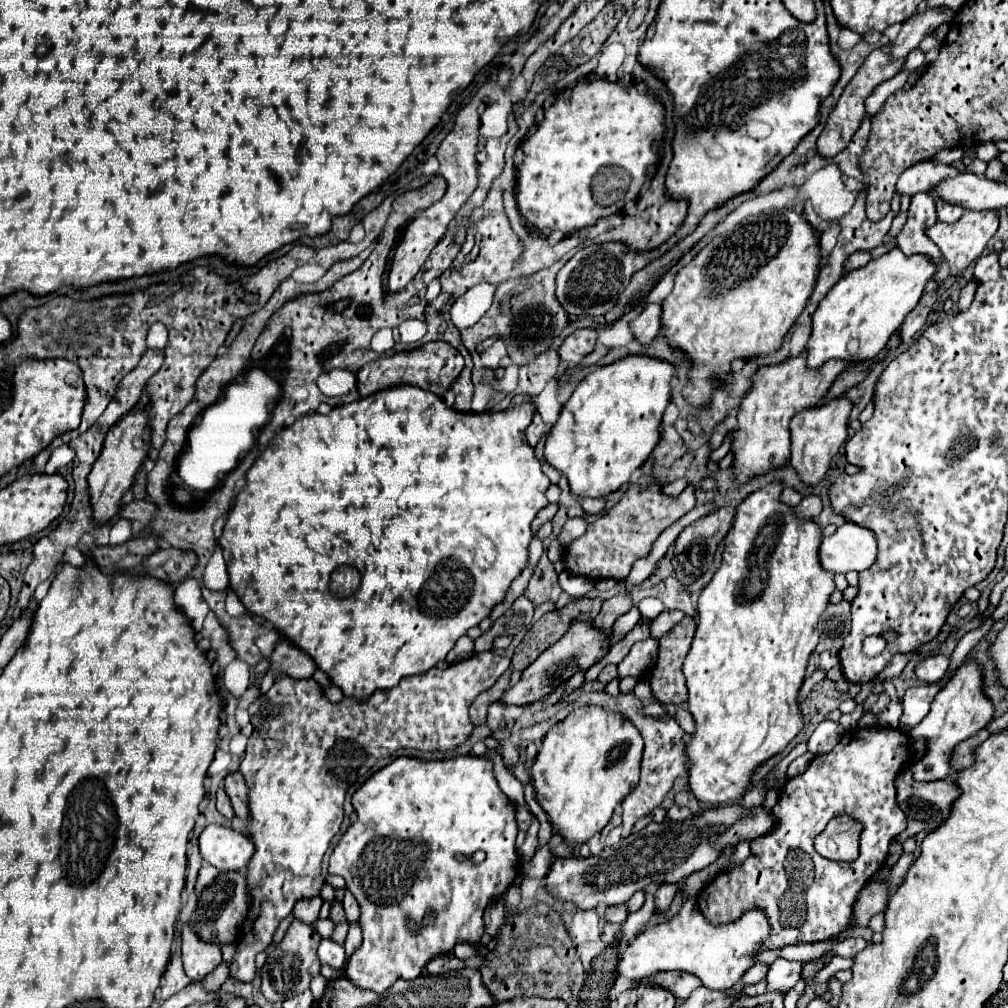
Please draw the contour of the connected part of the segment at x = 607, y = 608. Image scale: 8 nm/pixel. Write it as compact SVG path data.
M619 593L619 595L615 595L615 597L611 597L611 599L607 599L605 603L603 603L603 607L601 607L601 613L597 615L597 619L591 623L595 629L611 629L613 627L613 623L621 617L621 615L625 615L629 609L633 607L633 603L631 603L631 595L629 593Z

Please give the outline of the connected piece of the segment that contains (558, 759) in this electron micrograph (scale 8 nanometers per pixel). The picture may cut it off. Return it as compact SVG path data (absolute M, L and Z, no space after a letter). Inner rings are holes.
M599 705L577 707L547 731L531 777L541 807L569 845L589 841L609 823L615 807L637 787L641 757L643 737L633 723Z

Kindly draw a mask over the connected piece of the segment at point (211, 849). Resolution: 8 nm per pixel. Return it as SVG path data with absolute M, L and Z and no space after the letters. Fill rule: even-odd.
M207 825L199 835L201 857L219 871L245 869L255 853L251 839L231 827Z

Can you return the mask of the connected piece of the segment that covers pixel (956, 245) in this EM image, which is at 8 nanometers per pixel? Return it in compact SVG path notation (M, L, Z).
M967 209L961 215L961 219L955 221L955 223L941 223L941 221L937 221L933 227L927 229L927 235L941 249L945 261L951 267L951 273L959 275L971 261L979 259L979 255L985 251L989 239L995 235L997 227L999 227L997 211L969 211Z

